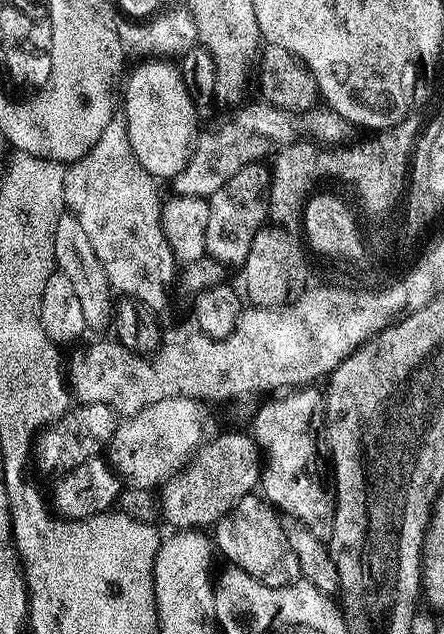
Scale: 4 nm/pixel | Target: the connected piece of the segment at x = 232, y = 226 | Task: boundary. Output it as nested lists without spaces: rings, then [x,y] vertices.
[[[267,164],[246,165],[208,201],[210,219],[206,223],[206,253],[218,264],[242,267],[246,263],[254,235],[258,235],[258,231],[265,228],[268,221],[269,176]]]

